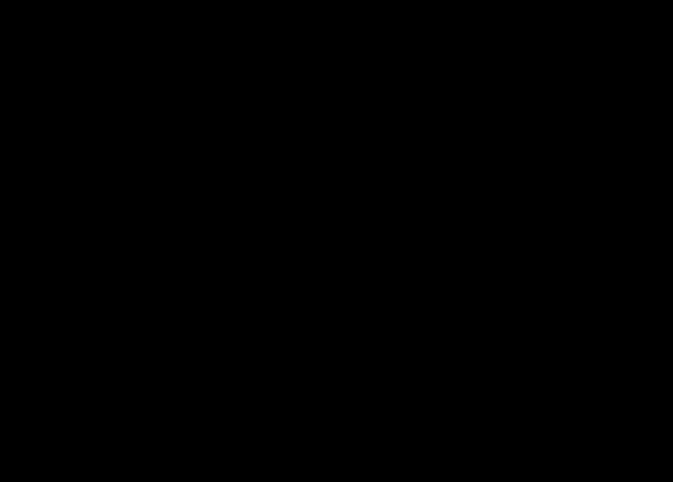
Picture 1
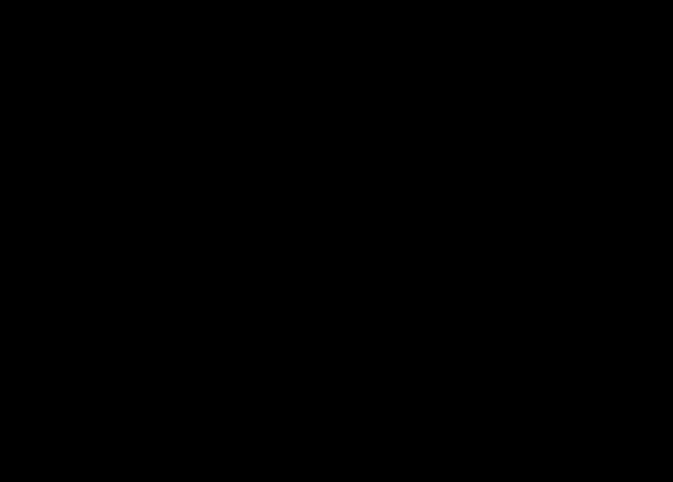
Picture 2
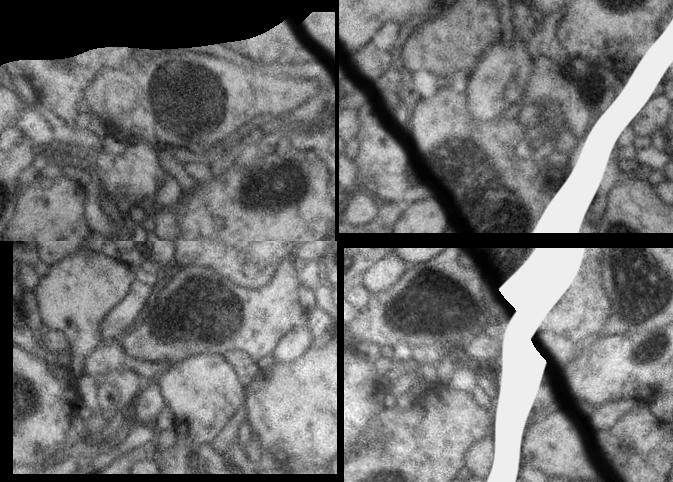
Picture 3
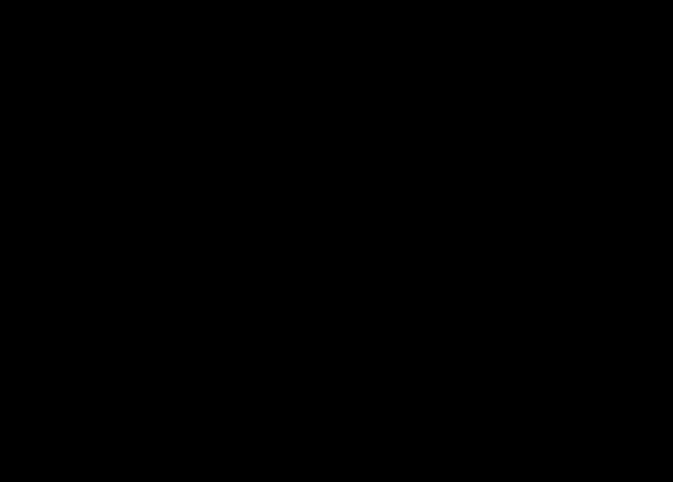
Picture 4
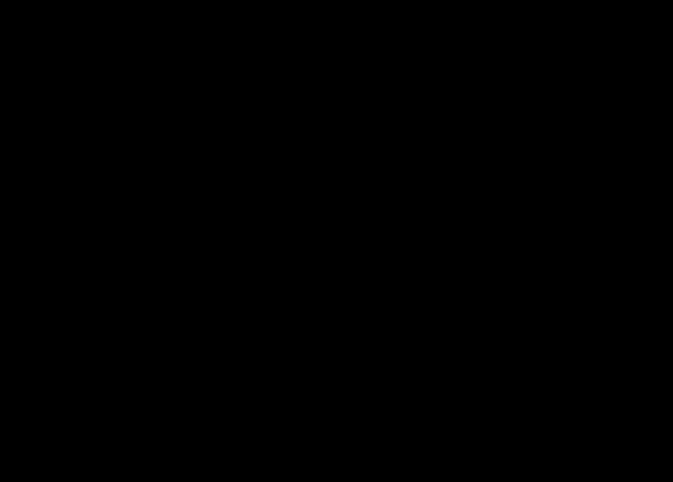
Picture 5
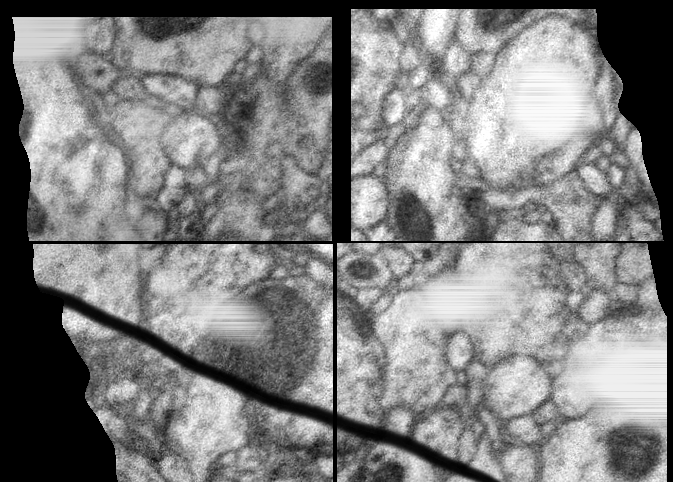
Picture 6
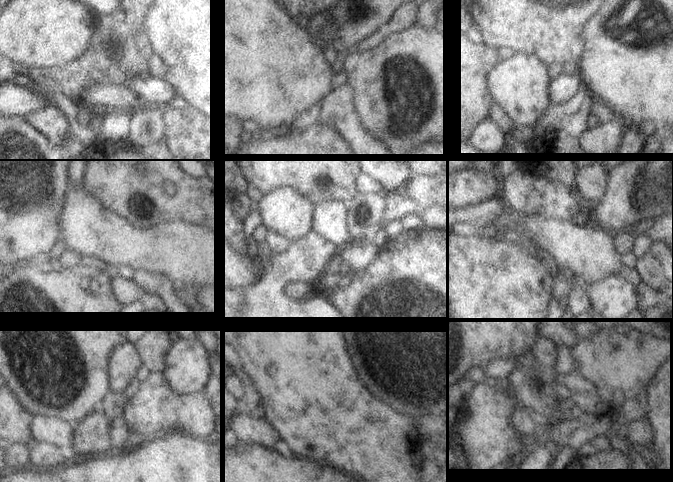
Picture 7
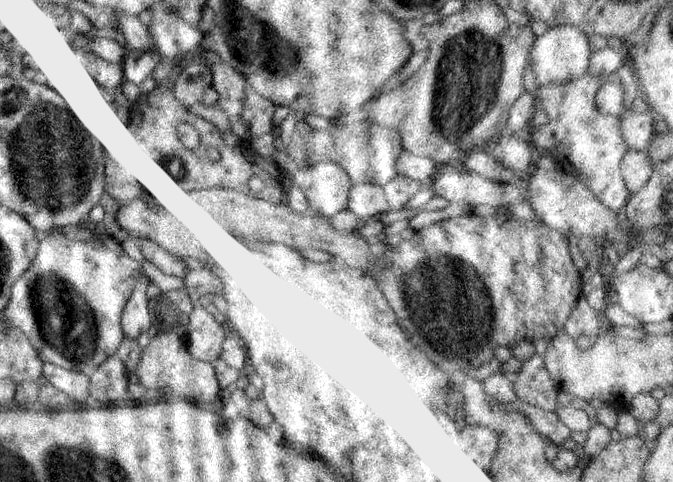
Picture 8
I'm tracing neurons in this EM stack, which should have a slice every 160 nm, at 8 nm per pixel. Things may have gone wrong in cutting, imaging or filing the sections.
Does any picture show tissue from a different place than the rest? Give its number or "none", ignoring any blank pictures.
none

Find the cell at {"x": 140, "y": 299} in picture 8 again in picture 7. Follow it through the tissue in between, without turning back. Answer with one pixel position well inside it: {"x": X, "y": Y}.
{"x": 123, "y": 362}

